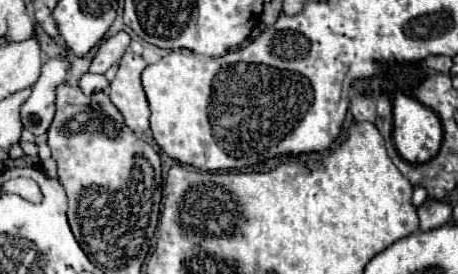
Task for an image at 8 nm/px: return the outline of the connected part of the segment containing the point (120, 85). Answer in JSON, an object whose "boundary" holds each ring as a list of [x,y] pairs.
{"boundary":[[[128,50],[120,60],[120,70],[116,78],[110,84],[112,104],[122,112],[126,126],[136,134],[144,134],[150,128],[150,108],[140,84],[140,74],[144,68],[146,62],[142,60],[142,56]]]}

